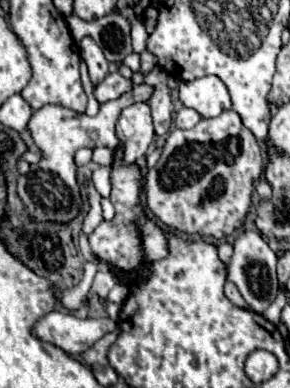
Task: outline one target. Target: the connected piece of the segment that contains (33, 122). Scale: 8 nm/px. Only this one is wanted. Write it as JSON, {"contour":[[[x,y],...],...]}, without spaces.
{"contour":[[[142,83],[134,87],[130,93],[122,95],[116,101],[100,105],[100,111],[96,117],[80,115],[70,109],[58,107],[58,105],[44,105],[42,109],[32,113],[32,119],[28,123],[28,129],[32,133],[32,139],[36,147],[40,149],[40,161],[30,165],[30,171],[18,179],[16,193],[26,209],[26,213],[34,221],[52,221],[52,223],[70,223],[74,217],[82,211],[82,195],[80,195],[80,173],[78,165],[74,161],[74,153],[80,149],[80,145],[106,145],[115,149],[118,138],[115,132],[116,119],[120,111],[136,101],[150,101],[154,93],[154,87]]]}

